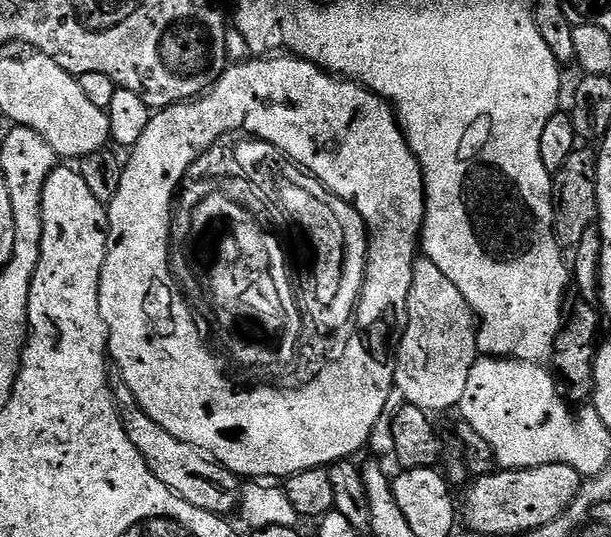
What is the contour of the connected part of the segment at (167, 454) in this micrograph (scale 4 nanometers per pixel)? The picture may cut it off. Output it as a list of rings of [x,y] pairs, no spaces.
[[[114,371],[109,376],[110,389],[114,393],[114,403],[118,406],[124,431],[128,439],[132,439],[132,447],[140,451],[148,471],[152,471],[152,475],[156,475],[156,479],[160,479],[160,483],[164,483],[168,491],[192,503],[192,507],[200,507],[204,511],[219,515],[230,515],[233,509],[235,512],[242,499],[243,486],[239,478],[195,445],[176,439],[176,435],[168,435],[168,431],[160,427],[160,423],[156,423],[142,410],[136,395],[132,395],[132,391],[119,373]]]

